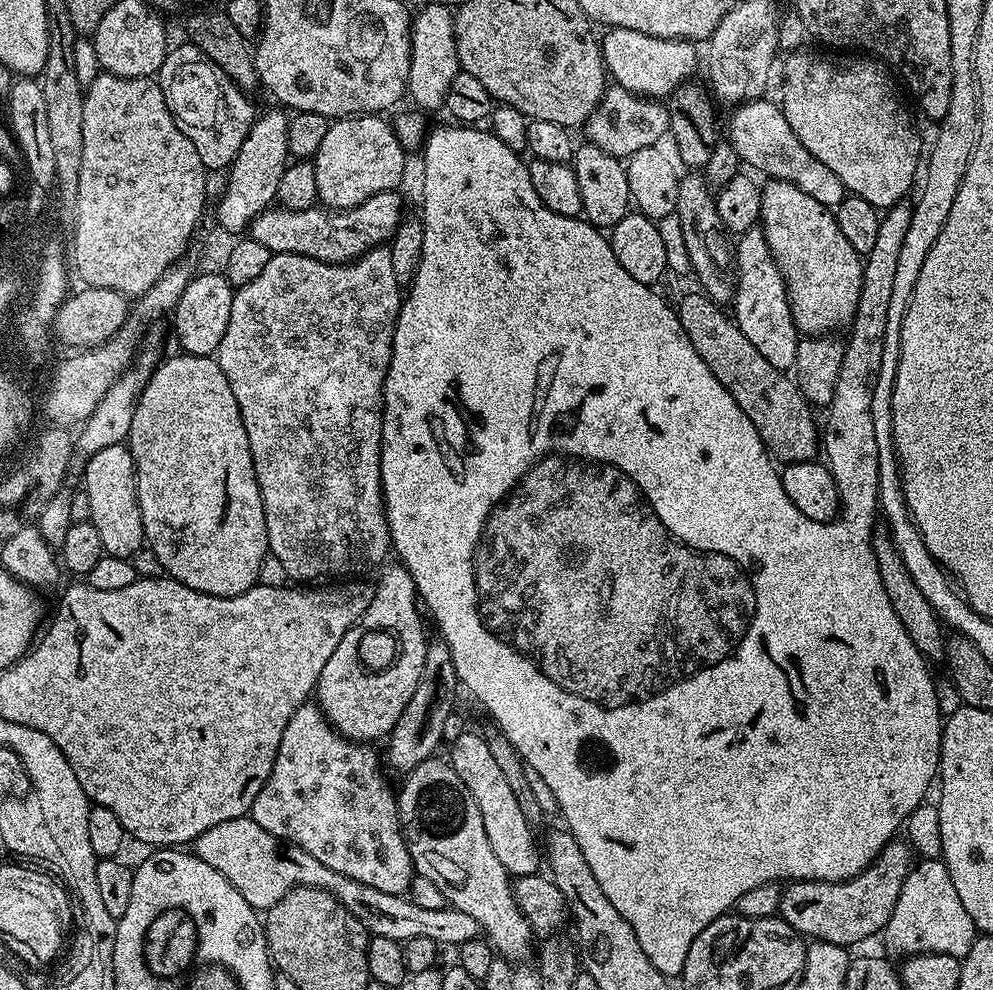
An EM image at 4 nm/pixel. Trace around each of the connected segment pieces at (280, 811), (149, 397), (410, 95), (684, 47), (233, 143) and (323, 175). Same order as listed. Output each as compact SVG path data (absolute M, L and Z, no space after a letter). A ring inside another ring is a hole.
M306 702L298 706L298 710L294 710L294 718L286 722L286 730L282 730L274 770L270 770L266 786L262 786L258 798L254 798L250 815L262 830L282 841L297 844L306 850L306 854L318 858L322 866L338 874L346 874L346 878L354 878L354 882L374 886L374 890L403 896L412 885L412 859L404 835L400 833L397 793L384 777L386 768L381 753L379 756L372 748L375 747L371 743L347 740L341 736L324 716L319 704Z
M179 354L157 364L152 376L146 382L142 394L136 399L134 418L130 422L126 447L130 450L134 470L136 471L136 497L138 510L142 514L144 539L147 547L158 554L161 569L171 579L190 586L190 590L198 590L211 596L237 596L246 590L255 588L260 578L262 558L269 552L268 535L266 534L266 514L262 506L262 494L258 490L258 482L254 474L254 462L250 454L250 438L246 438L246 426L242 426L242 410L238 410L238 398L234 398L234 390L230 390L230 382L226 382L226 374L222 374L219 360L212 356L190 356Z
M431 2L421 7L412 16L412 33L410 34L410 78L408 79L407 99L413 100L420 110L428 108L443 109L446 94L450 90L450 82L462 71L458 62L458 50L454 38L453 9L444 4Z
M608 28L602 36L604 66L619 87L638 96L667 98L678 85L691 81L696 72L696 48L691 40L667 40L654 38L636 30Z
M183 43L177 48L175 45L166 54L158 73L160 89L178 130L194 142L194 150L198 150L198 158L202 158L205 169L227 170L231 168L238 150L242 150L242 142L246 142L246 134L250 134L258 108L248 101L249 93L239 88L222 66L215 64L195 44Z
M357 114L336 118L329 123L326 138L322 138L322 146L318 146L314 157L314 182L318 186L316 198L325 209L357 208L374 194L393 191L397 187L396 183L403 178L406 150L398 142L395 127L384 119L380 114Z

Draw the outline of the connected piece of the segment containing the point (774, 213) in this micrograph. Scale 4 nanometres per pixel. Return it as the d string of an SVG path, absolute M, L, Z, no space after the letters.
M769 179L763 185L760 197L762 210L760 211L759 227L764 229L764 237L772 251L772 261L784 275L784 285L788 287L788 301L792 317L796 323L797 332L805 337L832 334L835 328L847 329L858 310L858 294L862 290L862 274L864 262L861 253L846 242L842 230L838 230L838 222L833 209L822 206L822 202L814 202L810 194L798 190L785 180Z

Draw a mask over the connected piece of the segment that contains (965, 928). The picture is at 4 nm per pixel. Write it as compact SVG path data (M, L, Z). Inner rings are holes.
M943 859L913 863L882 933L884 952L892 958L918 956L922 952L963 958L974 946L977 935L976 923L966 914L966 906L962 906L962 898L958 898L958 890L950 882L950 870Z

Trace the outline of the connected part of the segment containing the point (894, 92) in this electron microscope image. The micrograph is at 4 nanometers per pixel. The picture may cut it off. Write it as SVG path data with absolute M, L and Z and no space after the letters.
M796 52L785 62L782 107L786 122L790 122L790 130L798 134L798 142L802 142L822 166L834 170L851 195L866 198L877 210L887 210L907 197L904 195L916 180L916 167L922 164L920 136L907 106L900 101L901 89L893 73L879 59L864 54L845 56L848 56L845 60L835 60L832 56Z

